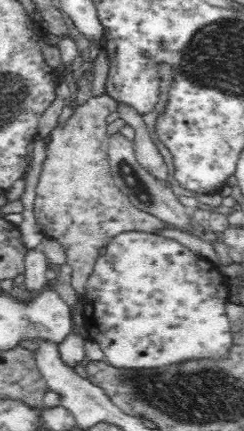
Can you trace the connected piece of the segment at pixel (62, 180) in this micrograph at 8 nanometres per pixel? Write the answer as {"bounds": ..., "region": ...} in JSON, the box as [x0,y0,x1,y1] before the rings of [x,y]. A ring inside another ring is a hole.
{"bounds":[34,94,168,296],"region":[[[108,94],[91,96],[74,108],[64,126],[56,126],[49,134],[46,160],[36,186],[34,214],[37,226],[48,238],[54,238],[65,249],[67,264],[72,268],[72,287],[82,296],[88,277],[99,257],[100,248],[124,231],[158,232],[168,224],[152,214],[136,208],[123,192],[112,182],[102,178],[110,174],[108,152],[109,138],[106,134],[106,117],[116,111],[116,101]],[[86,208],[94,208],[92,212]],[[84,210],[88,214],[84,214]]]}

